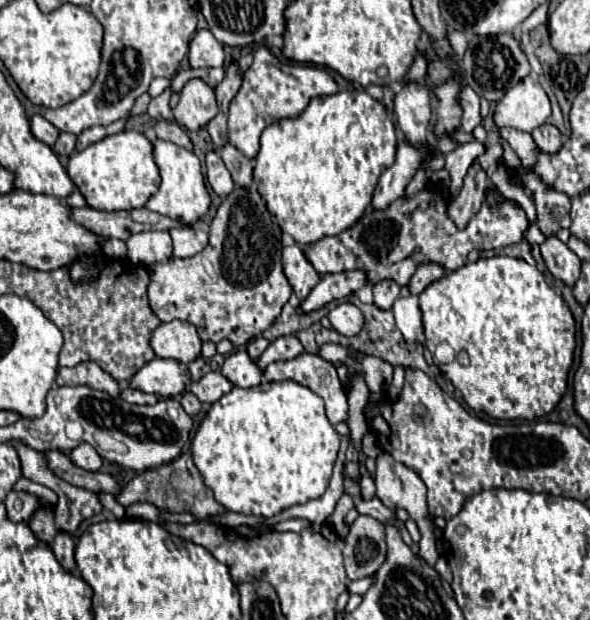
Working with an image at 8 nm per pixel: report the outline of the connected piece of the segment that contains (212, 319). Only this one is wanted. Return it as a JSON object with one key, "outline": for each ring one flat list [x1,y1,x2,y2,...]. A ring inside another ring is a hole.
{"outline":[[236,187,218,207,214,221,210,223,210,243,204,251,194,257,180,259,170,257,166,263,154,263,148,267,150,271,150,285,148,285,148,299,150,307,160,321,182,319,196,327,202,341,220,343,228,339,234,347,246,345,252,339,260,337,280,315,282,307,288,303,292,295,292,287,282,271,280,253,280,227,266,209,264,199,256,191,256,187,240,189]]}

